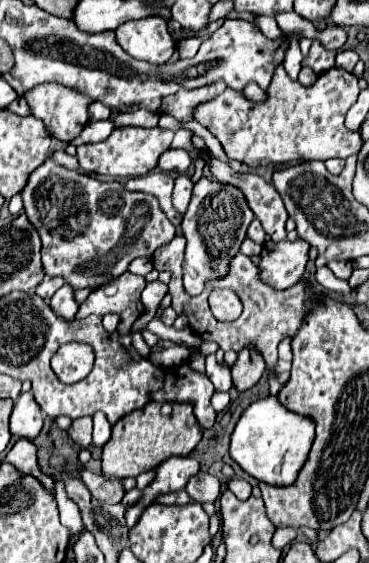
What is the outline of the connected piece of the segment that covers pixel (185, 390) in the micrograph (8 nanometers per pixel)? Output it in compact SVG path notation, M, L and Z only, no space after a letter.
M188 364L180 366L180 374L168 374L166 384L160 392L152 394L156 402L188 402L194 406L196 420L202 428L212 428L216 422L216 412L210 406L210 396L214 394L214 386L206 374L194 372Z

